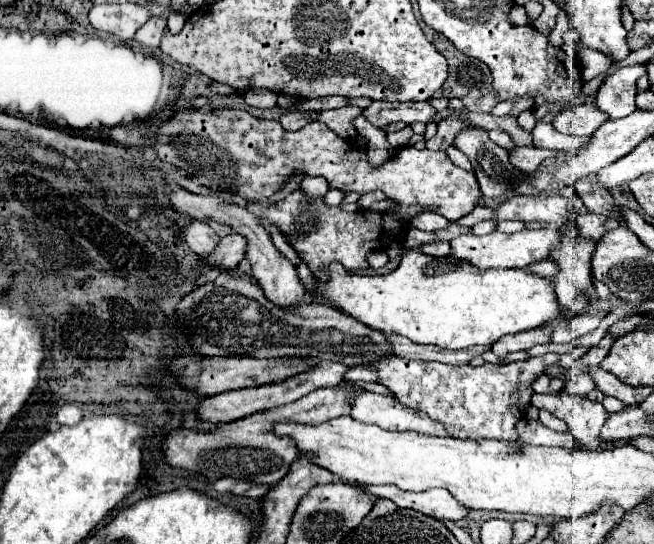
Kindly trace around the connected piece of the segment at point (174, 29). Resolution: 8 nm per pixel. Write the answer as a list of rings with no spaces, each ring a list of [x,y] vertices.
[[[169,13],[169,17],[167,17],[167,27],[169,27],[169,33],[179,33],[181,29],[183,29],[183,25],[185,25],[185,17],[183,15],[179,15],[179,13]]]

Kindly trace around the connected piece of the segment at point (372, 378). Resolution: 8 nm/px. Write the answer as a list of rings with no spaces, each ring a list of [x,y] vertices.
[[[365,365],[350,368],[343,379],[345,382],[358,380],[376,383],[379,379],[377,372]]]

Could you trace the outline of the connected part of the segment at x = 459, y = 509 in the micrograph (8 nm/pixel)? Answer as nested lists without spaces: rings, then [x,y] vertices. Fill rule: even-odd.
[[[353,483],[365,493],[373,497],[387,497],[401,509],[415,509],[419,513],[437,517],[437,519],[449,519],[449,521],[459,521],[467,517],[469,507],[461,505],[449,491],[445,489],[429,489],[423,493],[409,493],[401,491],[395,485],[365,485],[365,483]]]

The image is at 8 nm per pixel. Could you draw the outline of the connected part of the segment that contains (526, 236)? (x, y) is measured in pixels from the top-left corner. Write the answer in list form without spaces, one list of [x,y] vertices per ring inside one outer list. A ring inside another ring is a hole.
[[[523,229],[511,235],[505,235],[501,231],[493,231],[489,235],[477,237],[477,235],[459,235],[457,239],[451,241],[451,257],[461,259],[461,261],[469,261],[471,265],[479,267],[479,269],[493,269],[493,267],[501,267],[501,269],[525,269],[527,265],[535,263],[535,261],[543,261],[547,259],[549,251],[561,241],[561,233],[555,229]]]

